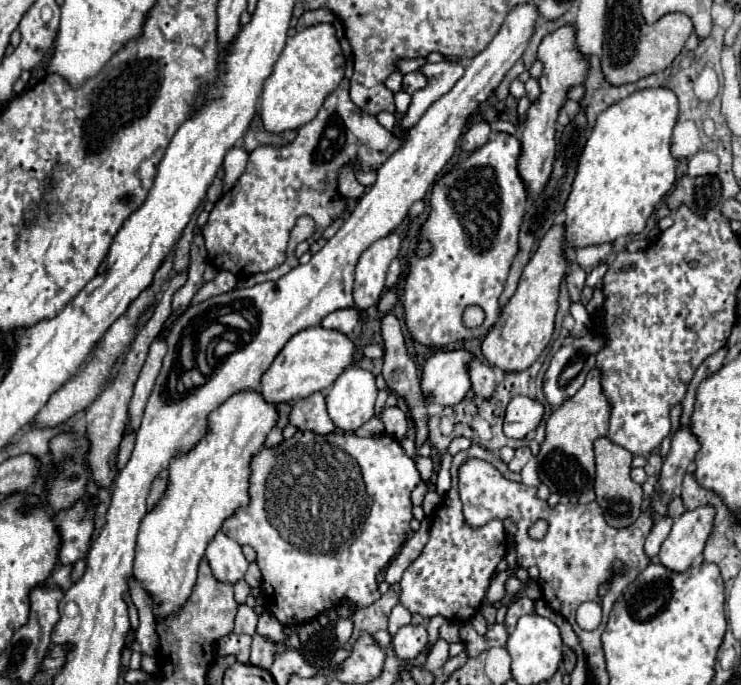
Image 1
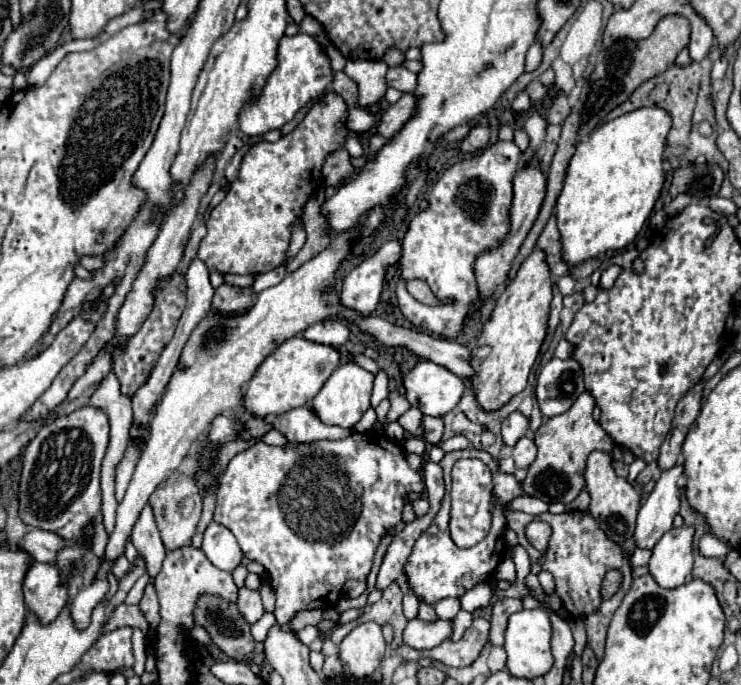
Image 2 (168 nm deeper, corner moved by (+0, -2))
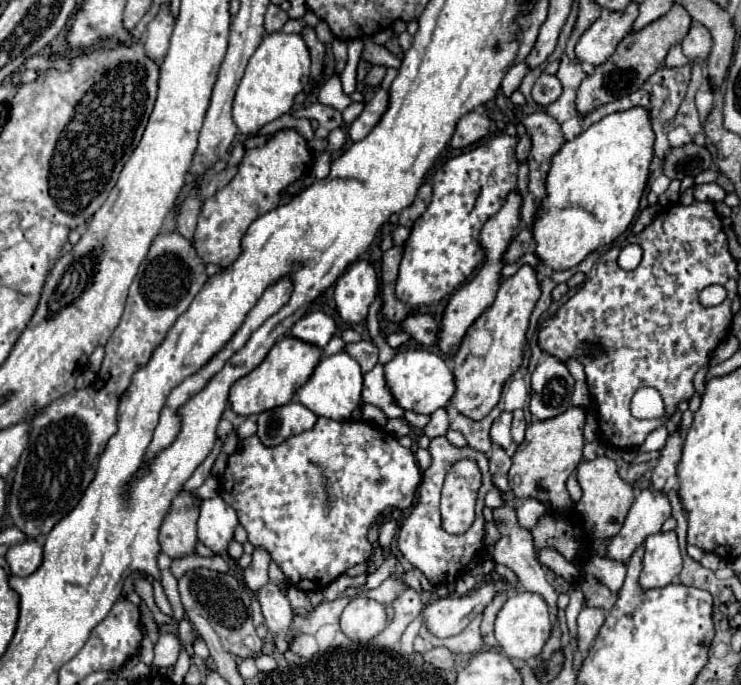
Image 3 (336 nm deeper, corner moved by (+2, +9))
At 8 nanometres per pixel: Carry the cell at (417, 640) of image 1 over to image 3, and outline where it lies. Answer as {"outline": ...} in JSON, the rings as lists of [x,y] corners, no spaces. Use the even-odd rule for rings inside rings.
{"outline":[[[505,581],[483,583],[479,589],[471,591],[465,597],[449,595],[435,603],[429,603],[423,611],[423,623],[427,625],[429,633],[435,637],[453,637],[459,635],[471,619],[485,609],[485,605],[495,597],[497,589],[507,589]]]}

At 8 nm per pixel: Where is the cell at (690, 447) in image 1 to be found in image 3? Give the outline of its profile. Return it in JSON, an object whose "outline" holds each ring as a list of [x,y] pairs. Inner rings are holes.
{"outline":[[[653,487],[643,489],[641,495],[635,499],[633,507],[629,509],[623,529],[619,531],[617,537],[611,539],[607,557],[627,561],[631,557],[631,553],[639,545],[643,545],[643,541],[651,533],[661,531],[661,527],[669,515],[671,515],[669,499],[661,491],[655,491]]]}

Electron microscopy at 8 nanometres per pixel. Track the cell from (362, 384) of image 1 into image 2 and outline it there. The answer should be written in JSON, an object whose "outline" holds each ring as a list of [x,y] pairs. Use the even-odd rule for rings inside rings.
{"outline":[[[347,362],[343,366],[339,366],[329,380],[323,384],[323,388],[319,390],[319,394],[313,398],[313,412],[319,416],[319,420],[323,424],[329,426],[341,426],[341,428],[353,428],[365,414],[365,410],[371,406],[371,388],[373,388],[373,374],[363,370],[361,366]]]}

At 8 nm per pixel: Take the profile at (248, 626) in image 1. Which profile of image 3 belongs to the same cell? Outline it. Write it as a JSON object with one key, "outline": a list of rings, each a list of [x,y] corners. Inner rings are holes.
{"outline":[[[255,549],[253,563],[243,571],[243,581],[253,593],[259,593],[259,589],[267,585],[269,581],[267,567],[269,567],[269,553],[265,553],[263,549]]]}

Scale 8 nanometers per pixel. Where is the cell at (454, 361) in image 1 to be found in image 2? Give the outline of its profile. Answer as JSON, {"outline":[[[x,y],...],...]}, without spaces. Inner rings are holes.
{"outline":[[[429,360],[417,362],[403,374],[403,388],[409,404],[427,416],[445,416],[457,406],[465,392],[459,376]]]}

